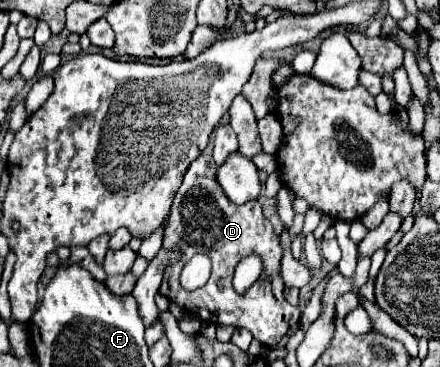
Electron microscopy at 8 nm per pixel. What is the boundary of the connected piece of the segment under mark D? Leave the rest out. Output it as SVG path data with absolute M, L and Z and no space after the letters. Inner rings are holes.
M203 152L185 172L183 184L175 194L171 206L171 220L165 228L163 246L169 250L173 246L183 248L185 242L185 250L183 258L179 262L169 264L165 272L165 278L169 282L167 298L179 304L189 314L199 316L203 322L247 328L249 332L255 332L257 340L261 340L265 346L283 348L291 338L291 334L299 328L299 308L291 306L283 296L285 290L281 278L283 250L279 246L279 238L275 236L271 222L263 216L261 204L257 200L251 200L243 206L237 206L231 200L227 200L225 192L215 180L215 168L217 166L213 156ZM189 252L203 252L213 260L213 272L209 282L195 292L187 292L185 288L177 286L181 268L189 262ZM251 254L263 260L263 272L259 280L245 294L237 294L231 288L231 276L235 274L235 264L239 264L239 260Z

